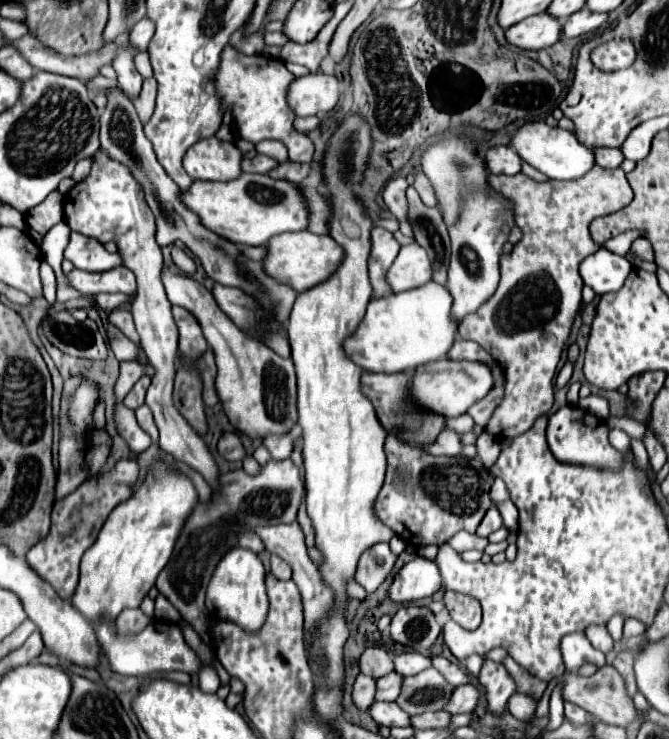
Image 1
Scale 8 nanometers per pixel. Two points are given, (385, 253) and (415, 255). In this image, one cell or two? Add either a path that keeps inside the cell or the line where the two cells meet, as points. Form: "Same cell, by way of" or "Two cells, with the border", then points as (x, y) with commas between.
Two cells, with the border (391, 292), (390, 286), (386, 281), (386, 273), (396, 260), (402, 244)

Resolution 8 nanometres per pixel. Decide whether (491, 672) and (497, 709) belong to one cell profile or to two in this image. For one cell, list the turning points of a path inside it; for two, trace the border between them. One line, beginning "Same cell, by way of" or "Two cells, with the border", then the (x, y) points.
Same cell, by way of (492, 691)

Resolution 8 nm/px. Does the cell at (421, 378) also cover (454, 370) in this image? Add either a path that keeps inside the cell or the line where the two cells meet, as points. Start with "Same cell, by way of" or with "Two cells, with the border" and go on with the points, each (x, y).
Same cell, by way of (437, 378)

